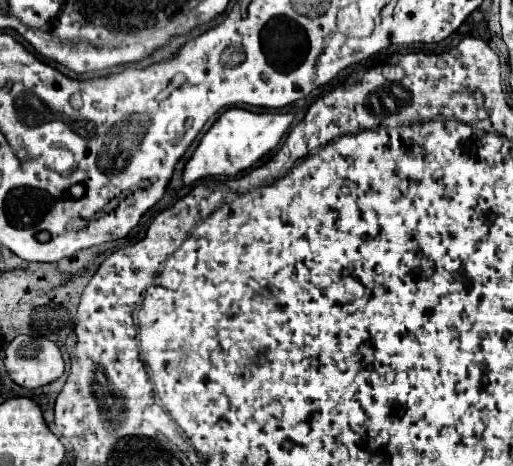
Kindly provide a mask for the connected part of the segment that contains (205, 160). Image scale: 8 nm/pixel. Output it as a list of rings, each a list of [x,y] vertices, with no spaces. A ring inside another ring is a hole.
[[[228,108],[202,136],[198,148],[188,160],[182,174],[184,184],[192,184],[204,176],[236,176],[252,168],[280,144],[292,120],[294,120],[292,112],[280,114],[280,112],[250,112],[246,108]]]

